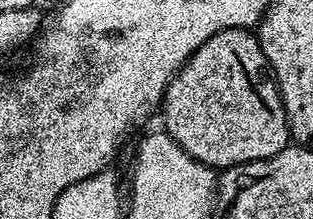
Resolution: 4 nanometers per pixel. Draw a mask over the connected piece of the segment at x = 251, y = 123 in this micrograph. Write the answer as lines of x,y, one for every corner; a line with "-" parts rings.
225,29
216,35
212,35
212,39
208,39
208,43
204,43
196,50
191,57
182,64
181,71
170,80
170,85
166,89
164,98
164,110
166,109
166,125
165,132
170,134
170,138
178,143
192,159
196,159
200,163
209,165
215,171
223,169
231,169
234,165
243,165
249,161
259,161
260,159
268,159
272,155
276,155
287,145
291,144
290,125
286,122
286,112
282,106
282,97
278,94
278,82
274,80
269,65
266,64
266,56
260,47
257,36
250,29

